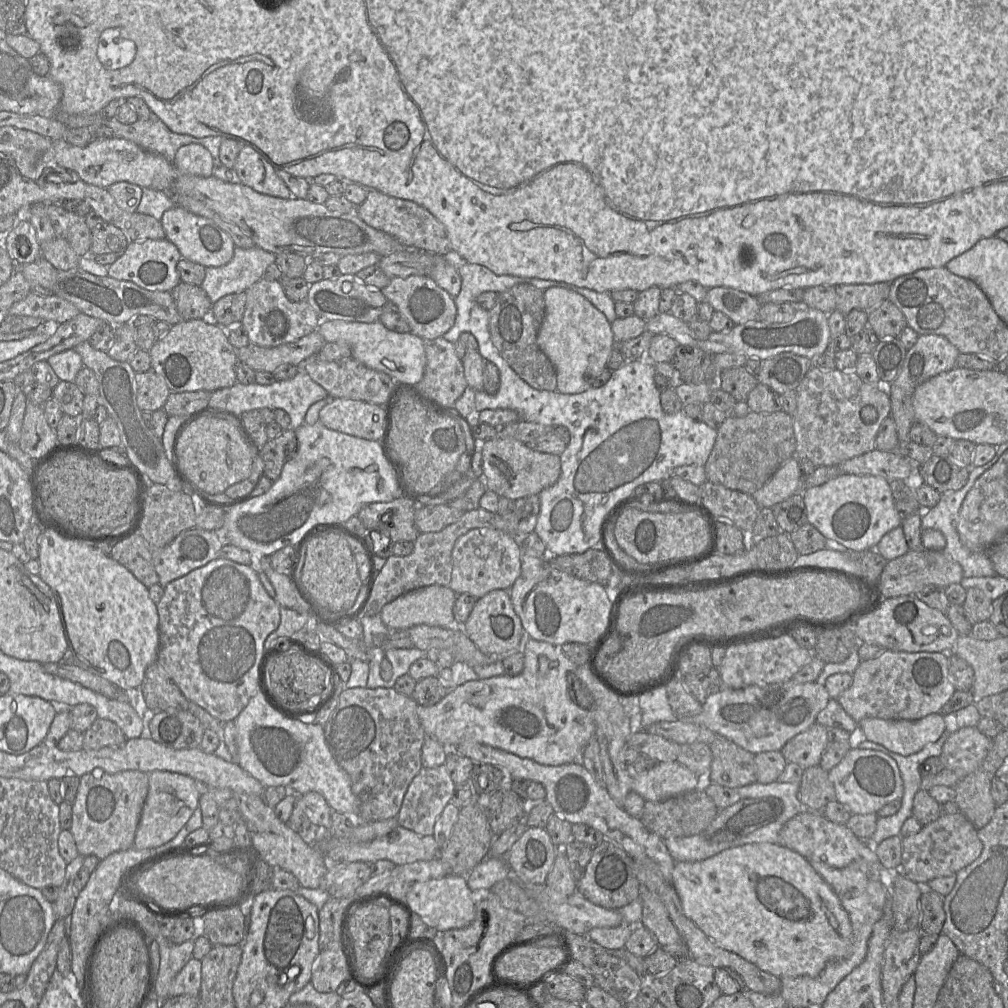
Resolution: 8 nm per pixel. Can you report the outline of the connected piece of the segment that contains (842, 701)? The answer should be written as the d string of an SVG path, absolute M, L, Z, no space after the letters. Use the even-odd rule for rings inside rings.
M885 649L879 656L862 661L850 687L837 702L857 723L865 718L916 721L939 713L956 691L948 675L948 653L899 652Z

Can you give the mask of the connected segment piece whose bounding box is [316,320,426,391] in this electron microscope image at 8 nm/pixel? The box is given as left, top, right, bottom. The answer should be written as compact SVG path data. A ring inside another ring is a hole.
M322 320L316 331L325 342L343 342L350 346L352 357L365 366L386 373L407 391L414 390L426 367L425 341L413 333L398 333L381 322L372 323Z

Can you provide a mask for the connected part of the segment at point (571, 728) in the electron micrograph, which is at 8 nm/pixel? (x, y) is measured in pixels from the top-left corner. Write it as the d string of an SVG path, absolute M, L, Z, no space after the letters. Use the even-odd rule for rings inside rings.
M525 631L518 651L524 655L524 668L520 674L516 676L504 674L468 681L449 691L435 705L418 706L418 717L426 736L437 740L448 750L454 750L464 741L474 741L543 765L558 766L573 763L595 734L591 710L578 706L570 696L568 676L576 673L578 666L562 652L560 646L530 639Z

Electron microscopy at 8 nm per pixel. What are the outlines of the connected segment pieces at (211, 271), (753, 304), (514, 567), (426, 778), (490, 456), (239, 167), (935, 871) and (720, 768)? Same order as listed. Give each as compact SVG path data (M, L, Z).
M254 246L250 249L235 247L232 259L220 267L206 267L201 288L212 303L225 295L245 292L259 281L266 268L275 263L276 255Z
M730 287L707 289L706 301L715 311L728 316L735 325L757 319L761 307L757 297Z
M474 528L460 536L452 549L449 588L456 594L481 598L496 589L508 590L521 574L521 544L509 534L492 528Z
M445 765L435 768L423 767L410 783L396 818L399 826L419 835L433 835L435 822L450 803L456 785Z
M497 436L482 442L479 449L484 483L488 490L495 492L499 497L517 500L530 495L539 495L543 489L554 485L561 474L559 455L534 451L526 444L512 438Z
M248 146L240 150L233 170L241 184L258 193L282 199L292 198L285 183L278 177L274 167Z
M960 812L940 815L934 822L923 826L917 834L903 838L901 844L899 873L918 885L926 885L936 878L956 875L976 860L982 851L977 830Z
M717 736L710 745L710 749L712 763L708 782L732 789L738 789L756 782L754 754L722 736Z

